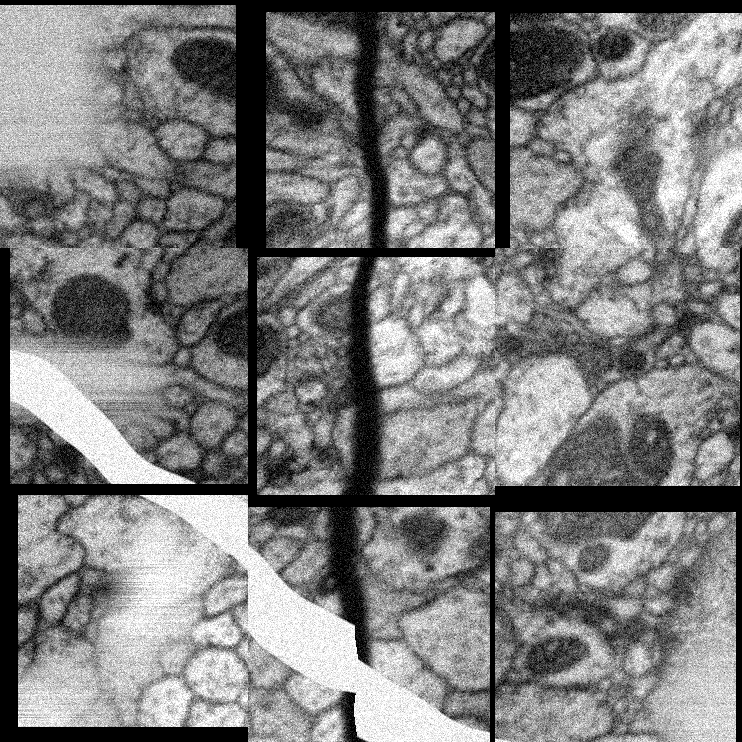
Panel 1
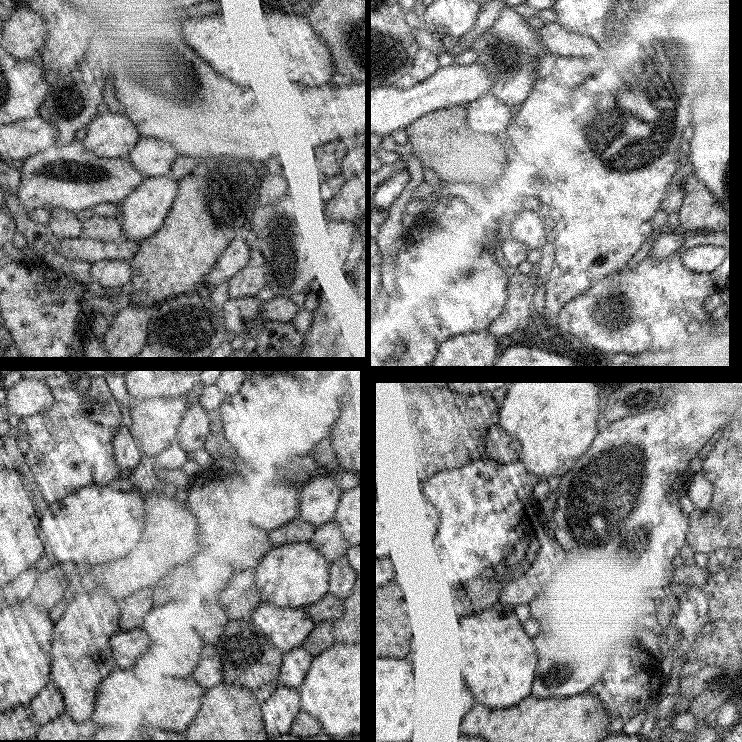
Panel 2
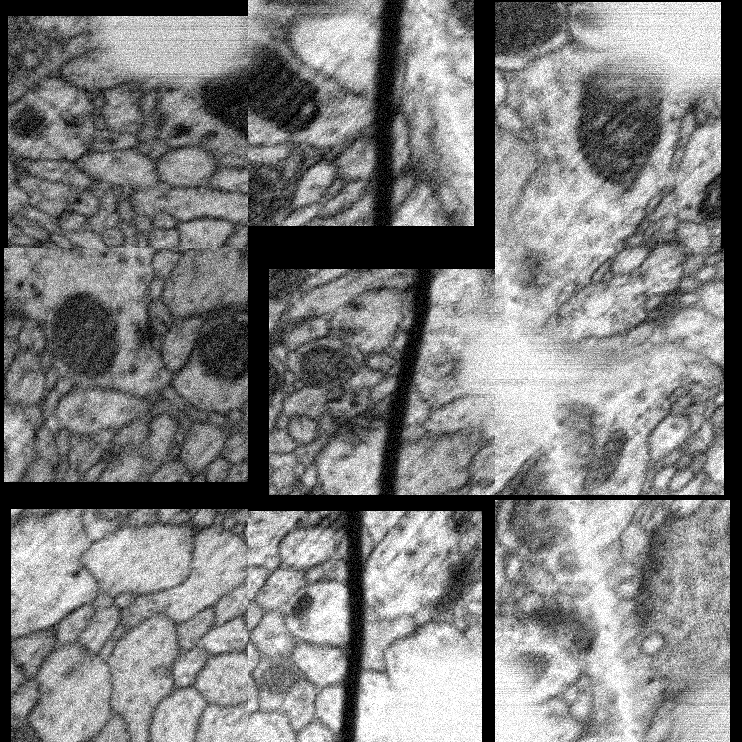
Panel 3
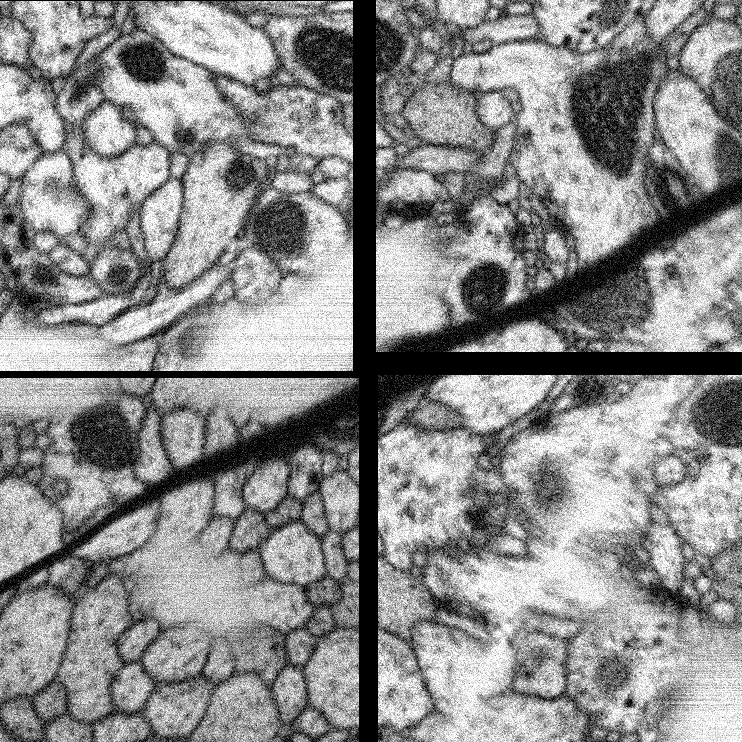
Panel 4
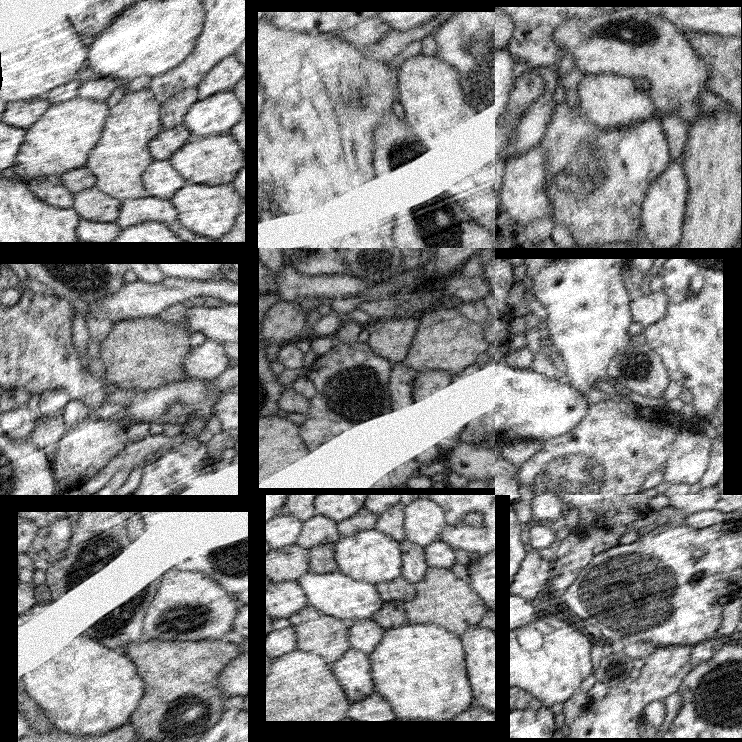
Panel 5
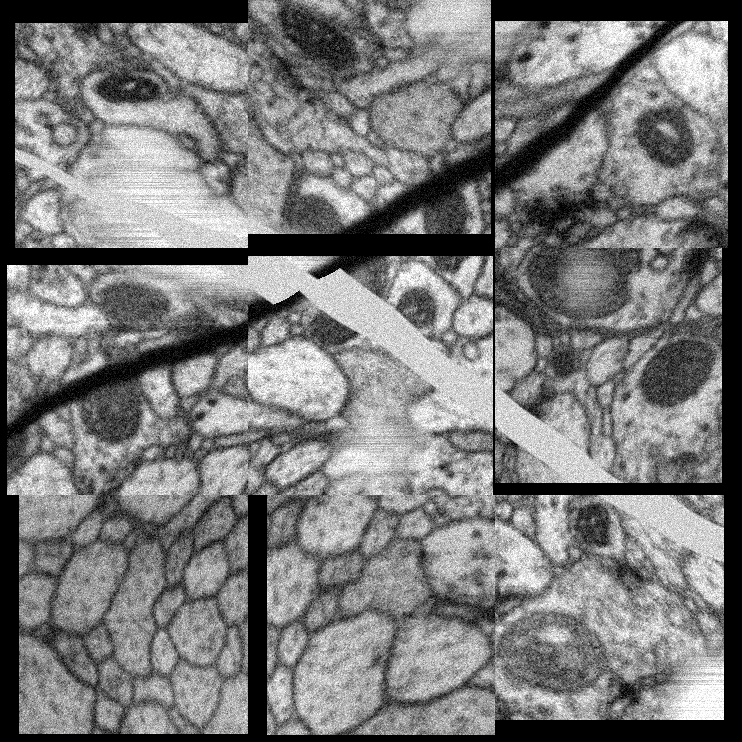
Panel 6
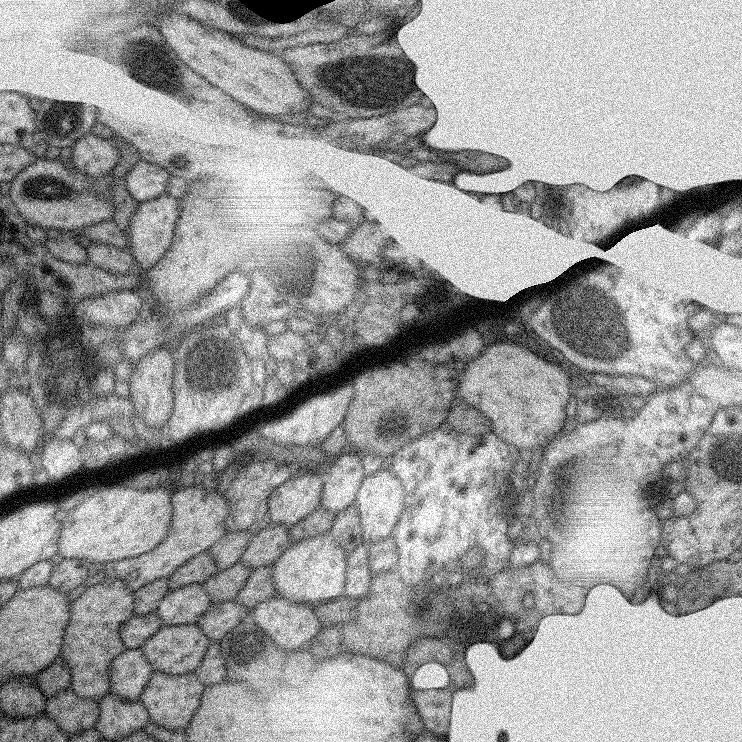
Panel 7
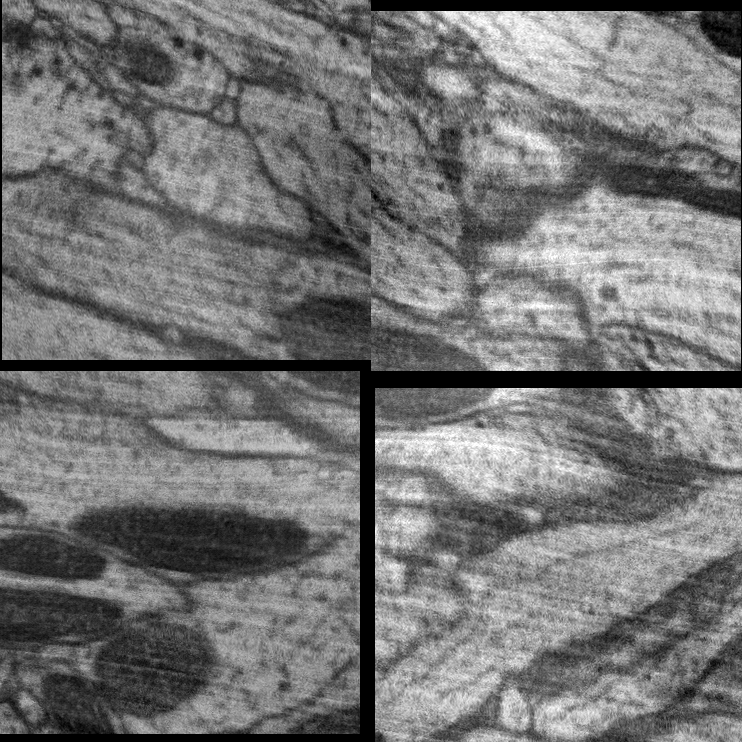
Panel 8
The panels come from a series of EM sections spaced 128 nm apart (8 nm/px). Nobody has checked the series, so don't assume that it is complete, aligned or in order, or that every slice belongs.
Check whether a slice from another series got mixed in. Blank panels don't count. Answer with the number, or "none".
8

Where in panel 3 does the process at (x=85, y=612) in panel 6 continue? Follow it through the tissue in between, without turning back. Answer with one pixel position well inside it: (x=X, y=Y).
(x=75, y=685)

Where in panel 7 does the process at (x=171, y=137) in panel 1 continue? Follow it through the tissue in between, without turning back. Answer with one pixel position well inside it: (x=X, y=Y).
(x=94, y=156)

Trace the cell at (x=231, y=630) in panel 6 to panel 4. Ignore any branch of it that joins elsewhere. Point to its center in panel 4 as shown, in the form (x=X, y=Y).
(x=220, y=665)

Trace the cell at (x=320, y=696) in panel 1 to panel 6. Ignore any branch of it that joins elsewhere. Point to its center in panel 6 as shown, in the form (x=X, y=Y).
(x=279, y=585)

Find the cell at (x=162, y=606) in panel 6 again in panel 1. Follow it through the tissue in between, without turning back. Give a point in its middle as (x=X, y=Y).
(x=174, y=655)

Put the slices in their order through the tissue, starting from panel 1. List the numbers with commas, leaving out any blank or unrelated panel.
1, 3, 2, 7, 4, 5, 6

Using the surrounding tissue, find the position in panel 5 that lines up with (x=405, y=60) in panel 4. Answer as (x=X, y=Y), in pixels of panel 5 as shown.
(x=124, y=298)

